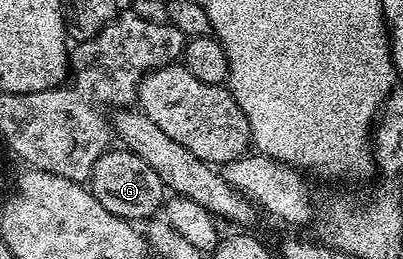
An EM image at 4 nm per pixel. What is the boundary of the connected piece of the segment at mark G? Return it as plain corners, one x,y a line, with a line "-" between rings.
128,149
117,150
105,151
103,157
99,157
99,161
95,163
91,176
91,192
100,205
119,218
130,221
154,218
167,199
165,182
159,177
159,173
155,173
155,169
151,169
151,165
147,165
147,161
143,161
143,157

